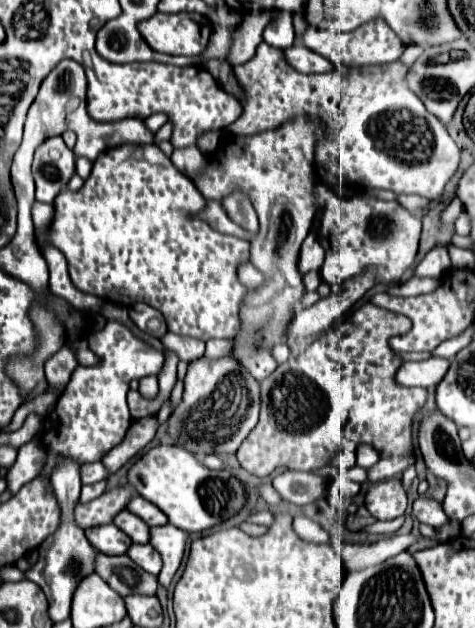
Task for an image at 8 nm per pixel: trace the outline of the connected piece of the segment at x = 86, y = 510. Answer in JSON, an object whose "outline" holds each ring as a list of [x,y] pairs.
{"outline":[[[125,484],[125,486],[117,486],[113,490],[103,492],[99,498],[95,498],[91,502],[83,504],[77,500],[75,522],[83,530],[93,528],[93,526],[101,526],[101,524],[111,524],[115,514],[125,510],[133,496],[137,496],[135,488],[131,484]]]}

